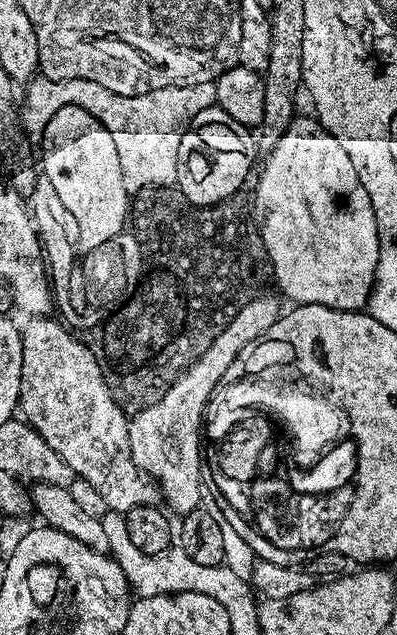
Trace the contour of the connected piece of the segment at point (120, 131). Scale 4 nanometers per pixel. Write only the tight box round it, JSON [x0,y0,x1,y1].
[21,78,217,194]

